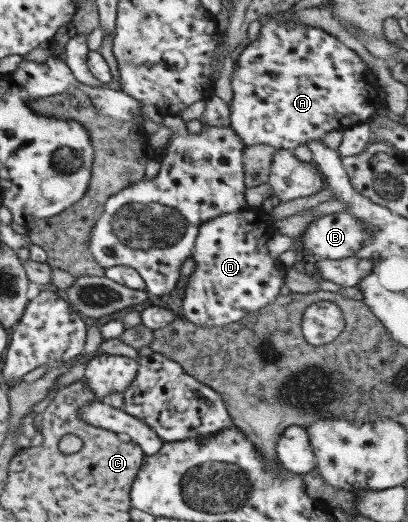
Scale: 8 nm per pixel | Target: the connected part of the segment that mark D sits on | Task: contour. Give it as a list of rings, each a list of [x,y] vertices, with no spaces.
[[[246,205],[239,212],[229,212],[205,221],[199,227],[192,258],[197,267],[191,275],[183,298],[183,318],[199,327],[223,327],[241,321],[245,316],[268,307],[280,294],[288,270],[278,259],[273,259],[267,241],[276,233],[276,225],[269,213],[260,207]]]

